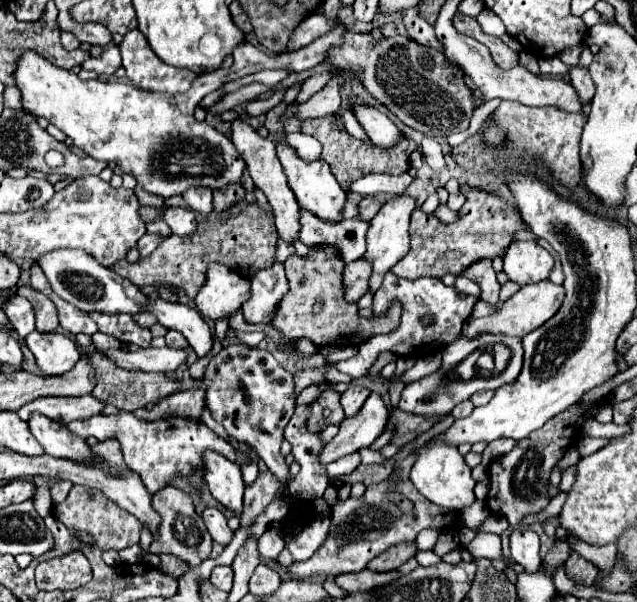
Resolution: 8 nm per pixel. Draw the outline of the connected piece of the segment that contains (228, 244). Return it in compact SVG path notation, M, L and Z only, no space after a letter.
M258 203L248 205L242 213L226 217L226 219L204 219L198 223L196 231L192 235L170 235L166 237L152 255L138 259L136 263L128 263L122 259L120 263L114 263L110 269L116 271L124 279L132 279L136 285L154 285L160 281L172 283L174 287L180 287L186 291L188 299L192 301L198 293L198 289L204 285L208 263L222 263L230 271L244 275L246 279L252 279L252 275L260 269L270 267L276 257L276 225L272 221L272 215L262 209Z

